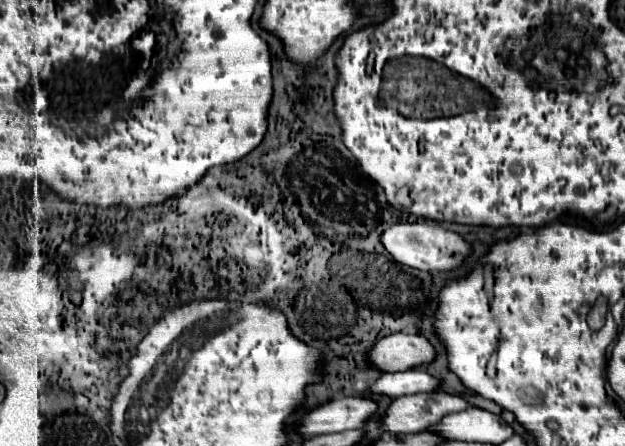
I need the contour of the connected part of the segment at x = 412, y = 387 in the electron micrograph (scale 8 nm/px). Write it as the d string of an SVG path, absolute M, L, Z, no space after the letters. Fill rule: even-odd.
M409 369L401 373L385 373L373 385L369 385L369 395L385 395L385 397L401 397L411 393L429 393L437 389L437 379L427 371Z

